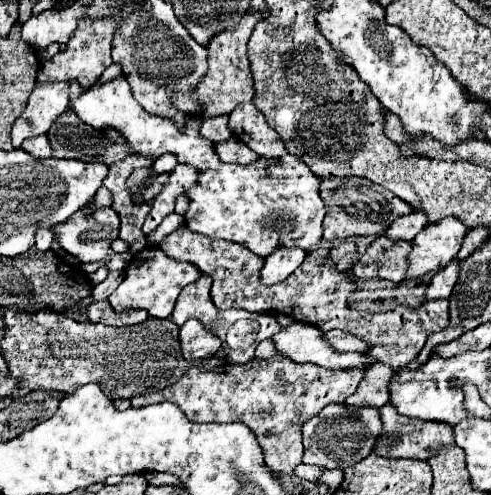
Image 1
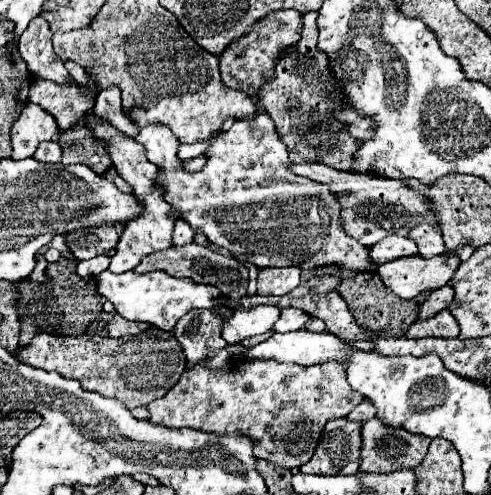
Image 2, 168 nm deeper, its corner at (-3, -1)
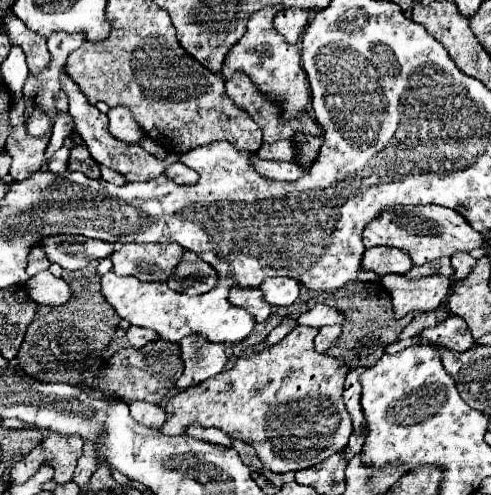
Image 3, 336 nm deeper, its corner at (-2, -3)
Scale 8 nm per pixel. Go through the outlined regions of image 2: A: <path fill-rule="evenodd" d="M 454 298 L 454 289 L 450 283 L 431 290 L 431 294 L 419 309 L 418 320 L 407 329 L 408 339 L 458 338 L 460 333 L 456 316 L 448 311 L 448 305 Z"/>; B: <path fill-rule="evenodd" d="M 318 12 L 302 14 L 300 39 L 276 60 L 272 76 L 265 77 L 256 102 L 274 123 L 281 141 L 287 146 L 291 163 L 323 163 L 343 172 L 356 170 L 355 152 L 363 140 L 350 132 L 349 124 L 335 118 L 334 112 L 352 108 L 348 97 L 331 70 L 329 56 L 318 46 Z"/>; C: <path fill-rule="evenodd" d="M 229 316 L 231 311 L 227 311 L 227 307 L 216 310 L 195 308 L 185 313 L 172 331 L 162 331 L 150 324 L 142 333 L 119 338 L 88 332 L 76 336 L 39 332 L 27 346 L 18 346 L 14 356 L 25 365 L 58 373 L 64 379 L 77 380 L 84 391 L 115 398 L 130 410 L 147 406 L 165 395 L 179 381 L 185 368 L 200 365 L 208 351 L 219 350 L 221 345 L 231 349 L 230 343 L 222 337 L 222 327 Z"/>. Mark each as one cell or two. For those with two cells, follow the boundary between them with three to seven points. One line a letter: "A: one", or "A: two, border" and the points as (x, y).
A: two, border (447, 309), (439, 310), (426, 318), (418, 320)
B: one
C: two, border (171, 332), (174, 334), (185, 355), (187, 367)

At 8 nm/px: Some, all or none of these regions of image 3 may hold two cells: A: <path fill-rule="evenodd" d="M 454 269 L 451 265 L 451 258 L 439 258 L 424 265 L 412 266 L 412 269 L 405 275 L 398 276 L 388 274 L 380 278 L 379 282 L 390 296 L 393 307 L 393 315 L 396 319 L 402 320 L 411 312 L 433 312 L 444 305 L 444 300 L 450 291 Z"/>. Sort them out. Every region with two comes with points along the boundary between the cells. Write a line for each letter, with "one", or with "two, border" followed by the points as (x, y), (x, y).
A: two, border (404, 276), (412, 279), (437, 274), (448, 276), (451, 279)

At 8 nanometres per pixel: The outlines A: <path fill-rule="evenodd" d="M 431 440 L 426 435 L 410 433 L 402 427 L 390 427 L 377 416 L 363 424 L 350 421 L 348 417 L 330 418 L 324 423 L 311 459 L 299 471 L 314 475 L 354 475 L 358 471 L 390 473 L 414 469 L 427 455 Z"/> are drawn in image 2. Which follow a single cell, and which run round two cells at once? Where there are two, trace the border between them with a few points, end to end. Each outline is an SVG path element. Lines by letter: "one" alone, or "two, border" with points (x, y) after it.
A: two, border (363, 424), (359, 450), (360, 470)

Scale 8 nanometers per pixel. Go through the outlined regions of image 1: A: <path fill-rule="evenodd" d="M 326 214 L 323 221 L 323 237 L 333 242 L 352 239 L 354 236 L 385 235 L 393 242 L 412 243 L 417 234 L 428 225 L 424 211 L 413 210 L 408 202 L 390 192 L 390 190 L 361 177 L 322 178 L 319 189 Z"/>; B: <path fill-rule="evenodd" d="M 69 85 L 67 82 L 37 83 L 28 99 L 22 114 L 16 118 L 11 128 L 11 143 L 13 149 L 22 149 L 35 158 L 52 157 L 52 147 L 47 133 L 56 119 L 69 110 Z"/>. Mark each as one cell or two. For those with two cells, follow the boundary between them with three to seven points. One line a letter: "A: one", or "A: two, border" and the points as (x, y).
A: two, border (413, 211), (400, 215), (385, 230), (385, 234)
B: two, border (46, 135), (41, 133), (29, 137), (22, 144), (21, 148)

